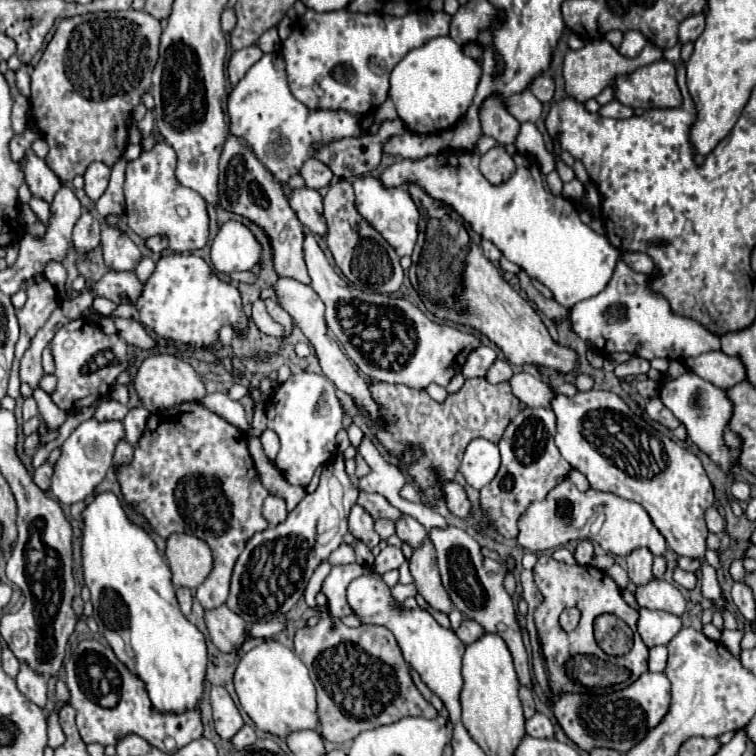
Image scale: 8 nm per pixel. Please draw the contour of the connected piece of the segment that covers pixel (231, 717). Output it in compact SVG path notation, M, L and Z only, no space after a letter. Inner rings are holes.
M223 686L211 688L211 706L213 706L213 720L217 734L223 740L231 740L243 728L243 718Z

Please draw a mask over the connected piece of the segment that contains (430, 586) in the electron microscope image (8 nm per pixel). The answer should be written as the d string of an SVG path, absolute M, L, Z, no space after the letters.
M431 540L423 542L423 546L413 552L409 566L411 566L411 576L415 580L417 592L425 598L425 602L433 610L449 614L453 610L453 604L441 586L439 570L435 566L435 548L431 546Z

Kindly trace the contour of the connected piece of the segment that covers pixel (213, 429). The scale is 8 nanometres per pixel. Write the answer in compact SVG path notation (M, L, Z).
M185 402L171 410L155 412L147 420L147 428L133 454L133 462L117 470L117 480L121 484L125 502L135 512L143 514L151 524L151 528L161 538L167 538L169 534L175 532L185 532L205 540L211 546L215 566L209 578L197 588L195 598L201 602L203 610L213 610L223 606L229 594L229 580L233 566L239 554L243 552L247 540L255 532L261 532L269 526L267 520L261 516L261 506L263 500L269 496L269 492L259 482L253 458L247 448L247 434L197 402Z

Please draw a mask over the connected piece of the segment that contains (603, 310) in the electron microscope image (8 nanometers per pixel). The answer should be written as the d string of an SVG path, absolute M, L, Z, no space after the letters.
M623 260L617 262L613 278L607 288L593 298L581 300L571 308L569 316L573 330L595 350L607 354L607 344L611 342L611 352L627 352L631 356L641 356L645 360L665 358L679 360L699 356L703 352L719 350L719 336L711 334L699 322L683 316L675 316L669 302L651 294L649 278L645 274L633 272Z

